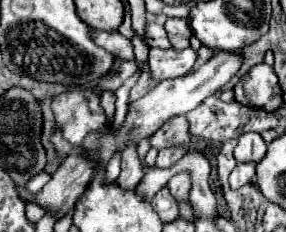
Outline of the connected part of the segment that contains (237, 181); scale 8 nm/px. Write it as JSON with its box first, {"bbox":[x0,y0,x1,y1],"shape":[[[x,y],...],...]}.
{"bbox":[230,164,256,190],"shape":[[[238,164],[230,174],[230,188],[236,190],[236,188],[240,188],[244,184],[250,184],[254,174],[256,174],[256,166],[254,164]]]}

